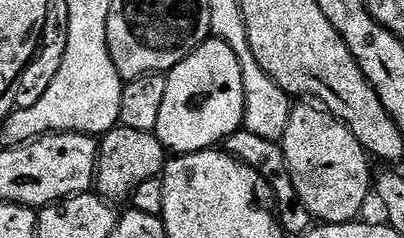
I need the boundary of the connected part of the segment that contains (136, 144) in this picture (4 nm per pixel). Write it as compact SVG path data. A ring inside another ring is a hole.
M116 127L102 134L98 142L99 158L95 164L94 192L98 193L104 201L118 203L126 202L145 183L145 179L153 179L162 174L163 166L169 160L168 150L164 149L159 138L154 133L133 131Z

